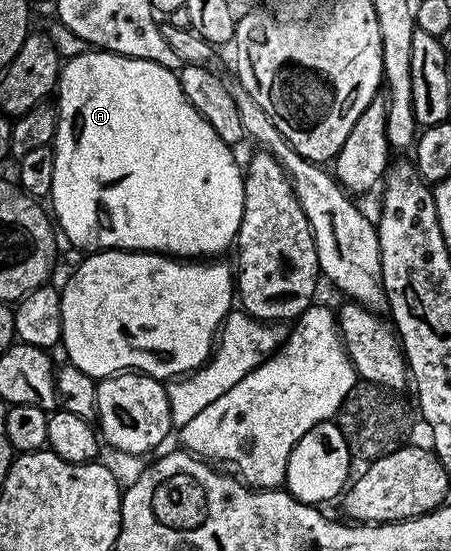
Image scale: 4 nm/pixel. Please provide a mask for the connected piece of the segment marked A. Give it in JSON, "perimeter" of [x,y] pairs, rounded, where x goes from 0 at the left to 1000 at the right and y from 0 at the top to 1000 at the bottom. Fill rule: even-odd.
{"perimeter":[[[188,93],[155,105],[133,123],[126,156],[126,238],[118,269],[122,301],[118,303],[118,339],[109,359],[120,399],[129,414],[184,456],[226,456],[233,452],[286,452],[313,459],[359,459],[390,470],[477,470],[525,437],[534,390],[539,388],[539,323],[534,299],[521,294],[514,265],[494,258],[490,245],[463,230],[459,218],[419,187],[397,149],[397,134],[386,125],[368,125],[337,111],[271,103],[235,93]]]}

